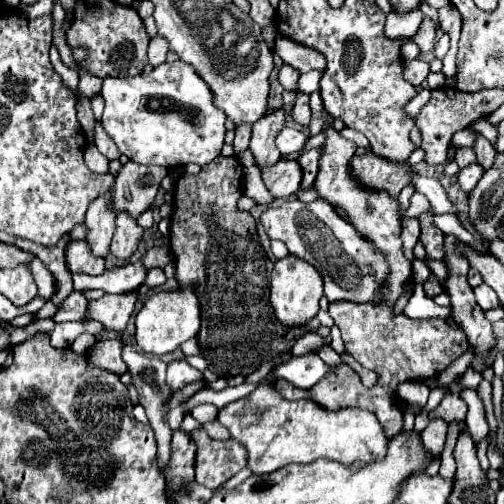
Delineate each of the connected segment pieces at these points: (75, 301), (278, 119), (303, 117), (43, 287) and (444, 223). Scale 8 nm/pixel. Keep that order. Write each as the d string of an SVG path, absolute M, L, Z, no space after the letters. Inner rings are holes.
M71 292L65 302L57 308L53 314L55 322L69 322L69 320L83 320L83 314L87 312L87 298L83 292Z
M283 108L275 110L273 114L257 120L253 124L253 136L251 136L249 150L253 152L253 158L255 158L255 164L259 166L259 170L267 168L267 166L275 166L275 162L281 160L279 150L275 150L275 134L283 126L285 126Z
M299 94L293 104L293 120L301 126L309 126L311 120L311 108L309 108L309 94Z
M33 258L27 266L31 270L31 276L33 276L37 288L39 288L39 296L43 300L49 300L51 294L55 292L55 280L53 280L51 272L45 268L45 264L39 258Z
M442 214L434 216L435 225L444 233L456 236L459 240L466 242L477 252L487 253L485 246L467 231L454 215Z

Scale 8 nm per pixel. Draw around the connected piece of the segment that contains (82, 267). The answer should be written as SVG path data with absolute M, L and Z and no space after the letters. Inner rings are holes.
M71 242L65 250L65 262L69 272L73 274L91 274L99 276L105 272L105 262L103 258L91 258L91 250L87 250L87 244L81 242Z

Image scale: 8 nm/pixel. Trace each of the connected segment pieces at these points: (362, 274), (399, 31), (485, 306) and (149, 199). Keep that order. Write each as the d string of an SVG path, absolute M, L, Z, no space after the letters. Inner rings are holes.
M291 200L283 202L279 208L267 208L261 214L261 224L273 240L285 242L289 252L303 262L317 268L325 284L325 296L329 302L349 300L349 302L379 302L383 280L389 274L389 266L379 250L363 238L349 222L345 222L327 200L317 200L311 204Z
M415 8L407 14L389 14L385 20L385 36L391 40L413 38L421 26L421 20L421 8Z
M481 284L481 286L473 288L473 294L475 294L475 300L481 306L481 310L491 310L491 308L499 306L499 300L495 298L495 292L489 286Z
M135 162L123 164L111 190L111 204L115 214L127 212L131 218L139 218L145 210L151 208L165 176L167 168L163 166L141 166Z

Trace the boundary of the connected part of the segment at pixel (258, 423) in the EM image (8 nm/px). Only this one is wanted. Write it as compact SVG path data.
M261 384L247 398L219 410L219 422L229 428L231 438L245 444L249 452L247 468L251 468L253 474L269 474L287 464L309 464L319 458L337 460L357 472L385 458L389 438L375 414L355 408L331 412L315 406L311 400L289 402L273 387L273 384Z

